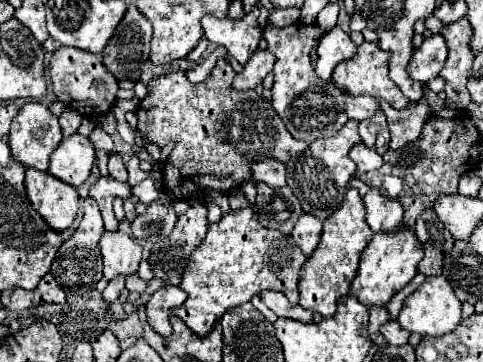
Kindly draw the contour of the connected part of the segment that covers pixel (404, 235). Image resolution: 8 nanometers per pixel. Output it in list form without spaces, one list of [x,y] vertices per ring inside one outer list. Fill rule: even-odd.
[[[401,227],[393,233],[375,233],[369,245],[361,251],[359,271],[351,283],[351,289],[363,305],[385,305],[399,289],[403,289],[417,275],[417,265],[421,259],[423,245],[413,229]]]

